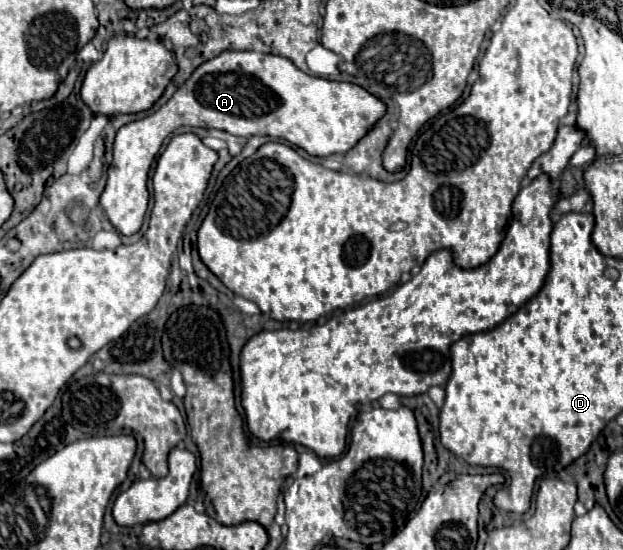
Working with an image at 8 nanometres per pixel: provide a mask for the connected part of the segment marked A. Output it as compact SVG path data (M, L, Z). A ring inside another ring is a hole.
M223 51L199 65L155 113L123 125L113 143L113 161L99 205L121 235L135 235L149 203L147 173L161 141L177 127L211 127L231 135L281 137L313 157L347 153L385 115L385 103L353 83L329 81L299 71L289 59L259 51Z

